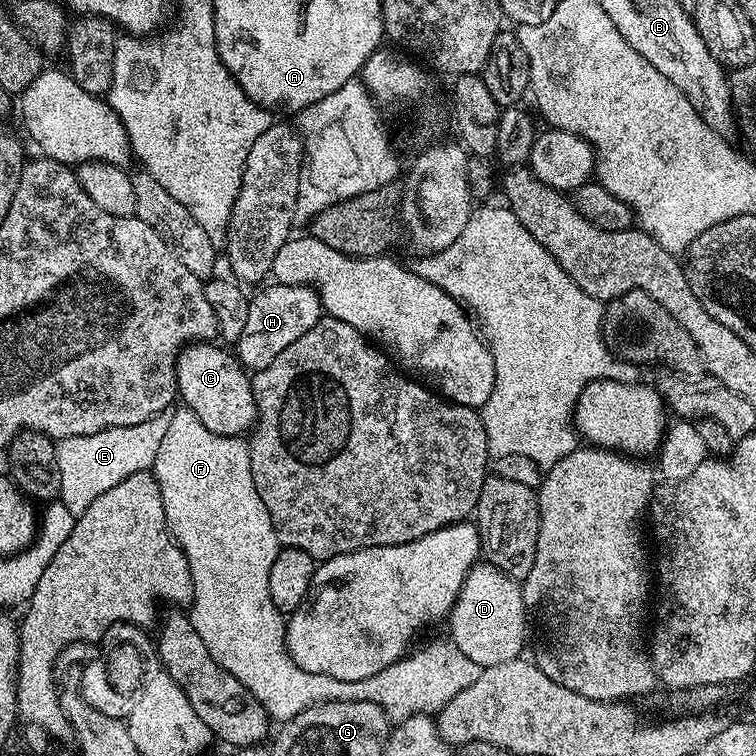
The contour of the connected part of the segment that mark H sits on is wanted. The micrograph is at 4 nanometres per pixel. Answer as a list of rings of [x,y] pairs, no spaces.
[[[272,282],[264,287],[259,289],[261,292],[256,297],[253,295],[249,299],[246,326],[242,338],[238,338],[234,345],[236,359],[248,370],[270,366],[270,362],[290,346],[290,342],[298,342],[298,338],[302,338],[310,326],[317,324],[322,315],[320,295],[309,285],[290,286]]]

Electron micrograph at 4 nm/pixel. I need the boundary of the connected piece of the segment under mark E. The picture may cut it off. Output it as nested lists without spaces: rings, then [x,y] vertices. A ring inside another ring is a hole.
[[[170,410],[133,426],[110,427],[97,434],[71,436],[57,441],[60,495],[62,504],[75,516],[81,516],[106,490],[134,473],[149,471],[157,460],[159,445],[170,426]]]

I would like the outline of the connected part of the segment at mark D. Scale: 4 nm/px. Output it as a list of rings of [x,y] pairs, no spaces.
[[[477,562],[468,572],[468,577],[464,579],[462,590],[454,602],[451,614],[448,615],[446,627],[449,628],[450,638],[462,650],[462,654],[467,654],[473,662],[478,662],[481,668],[498,666],[498,662],[510,662],[521,655],[524,648],[524,590],[517,581],[512,580],[502,570],[495,568],[493,564],[487,562]]]

